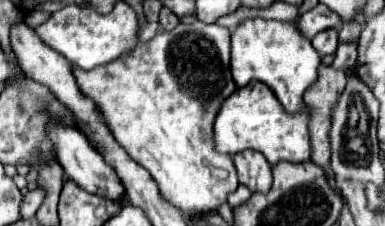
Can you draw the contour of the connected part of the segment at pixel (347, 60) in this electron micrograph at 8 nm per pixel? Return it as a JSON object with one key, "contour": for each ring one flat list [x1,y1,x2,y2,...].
{"contour":[[347,42,347,44,339,44,337,52,335,52,335,62,333,66,339,70,347,70,355,64,357,60,357,42]]}

